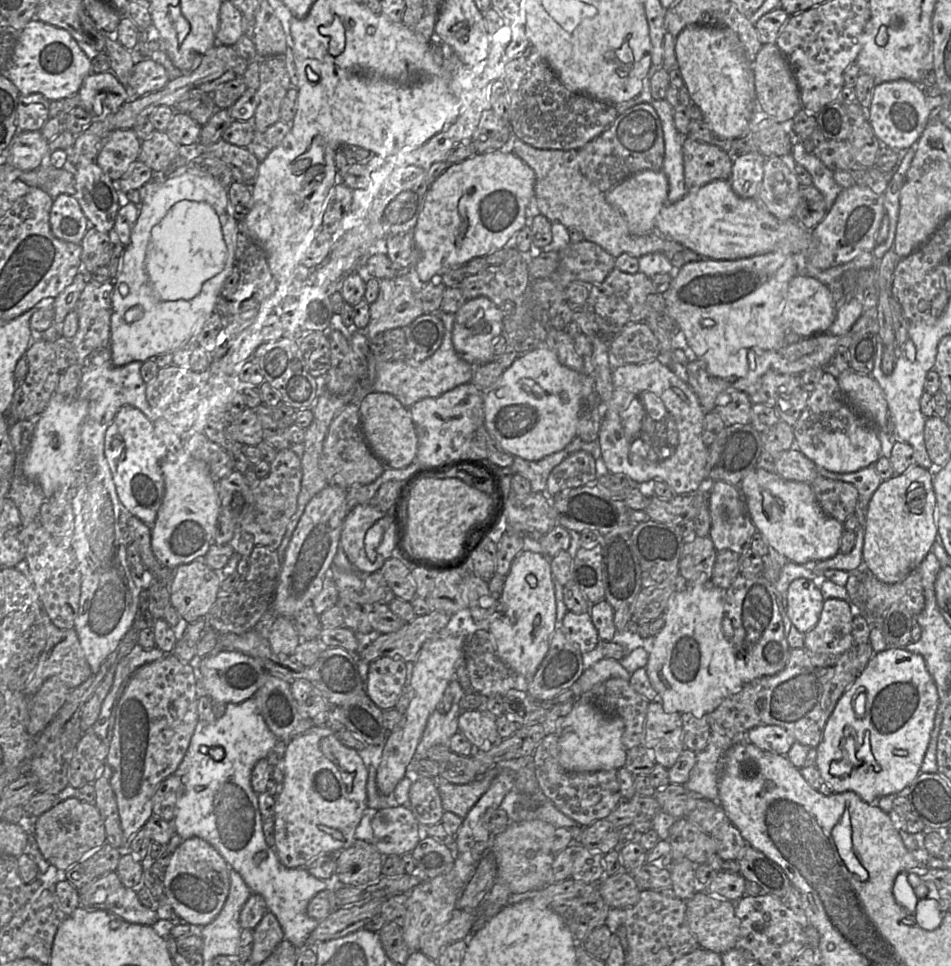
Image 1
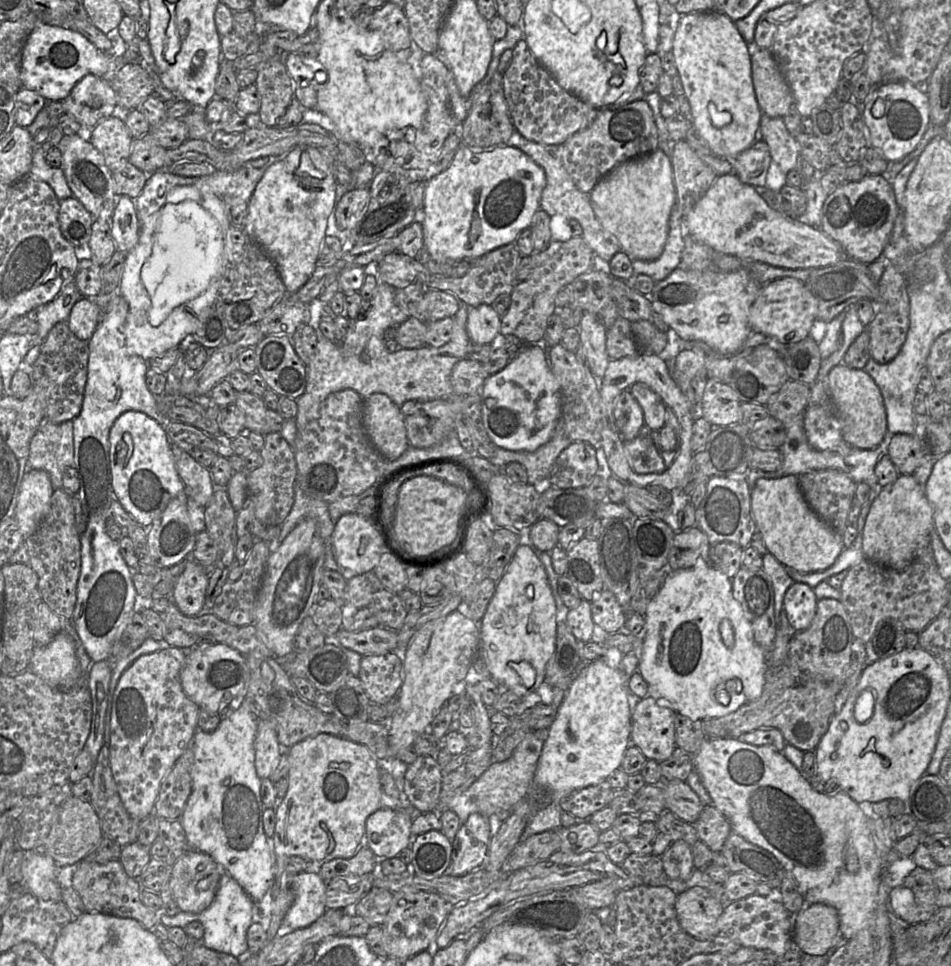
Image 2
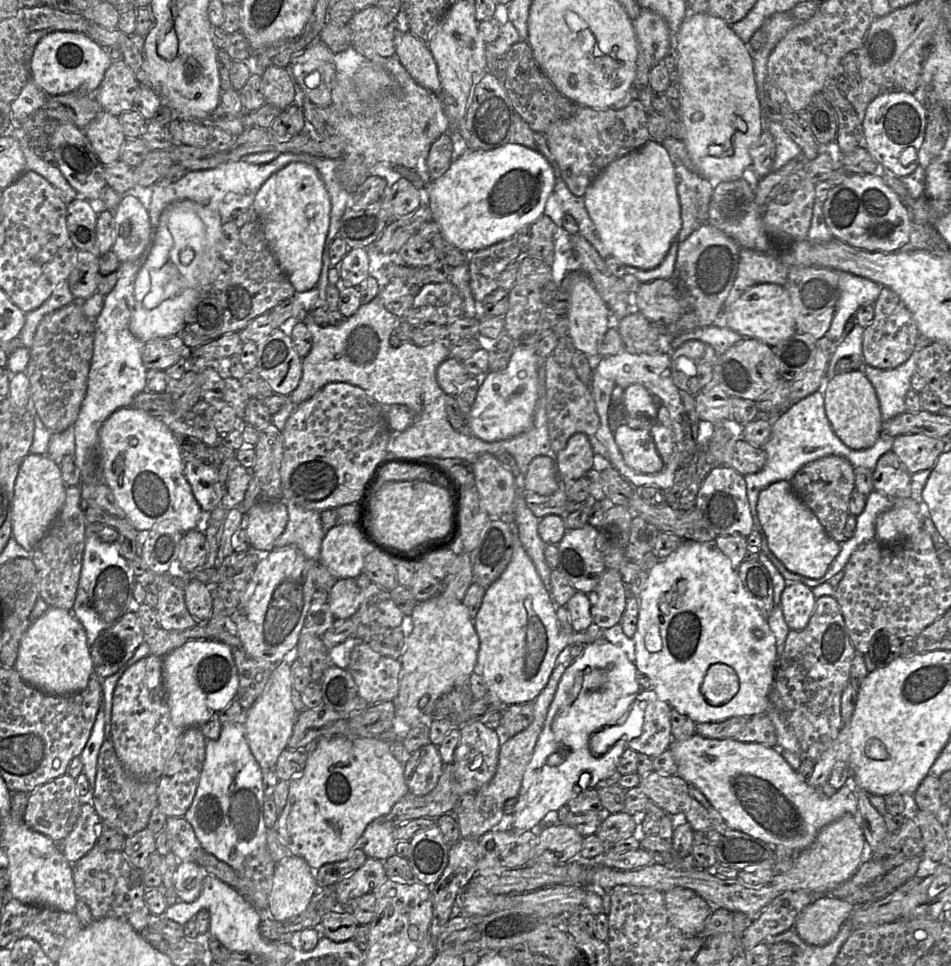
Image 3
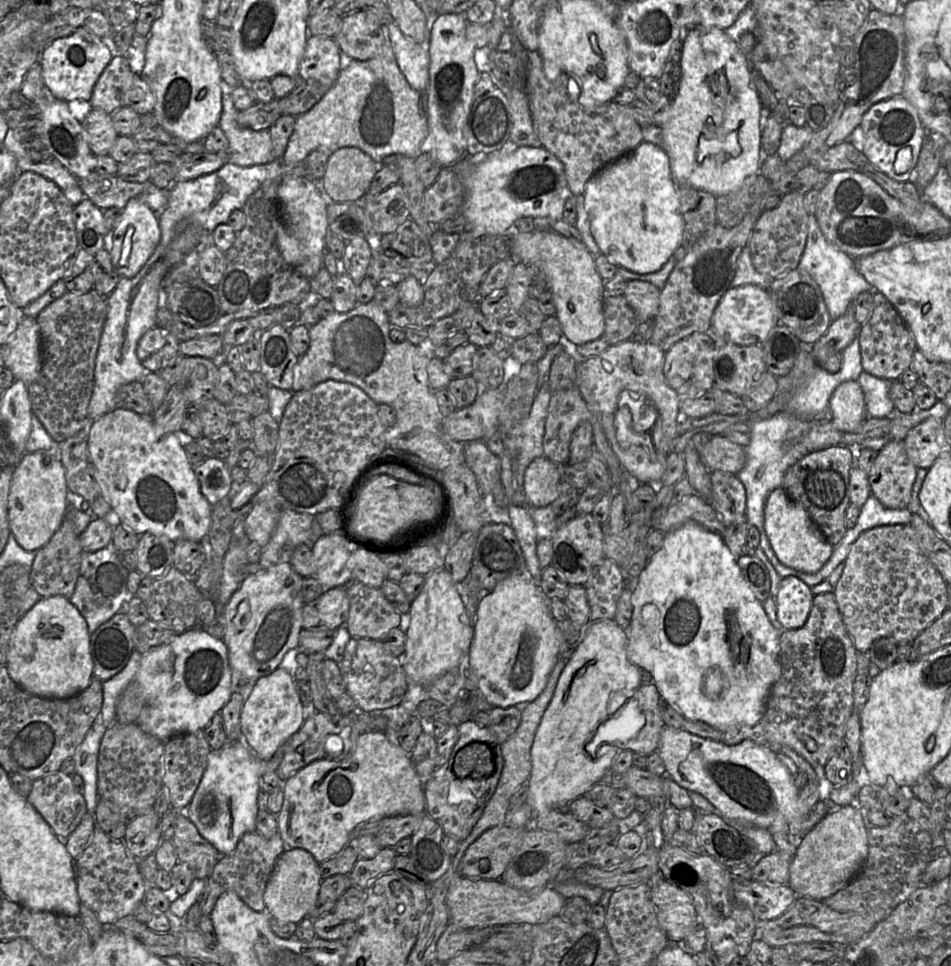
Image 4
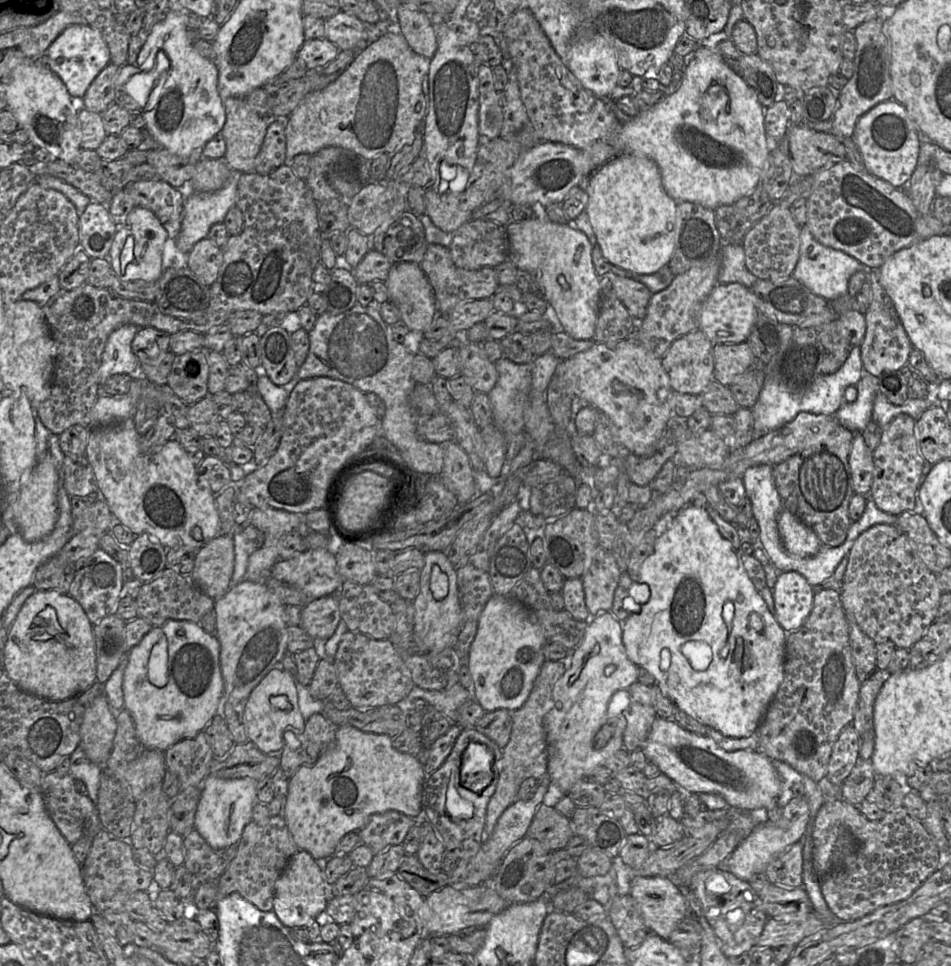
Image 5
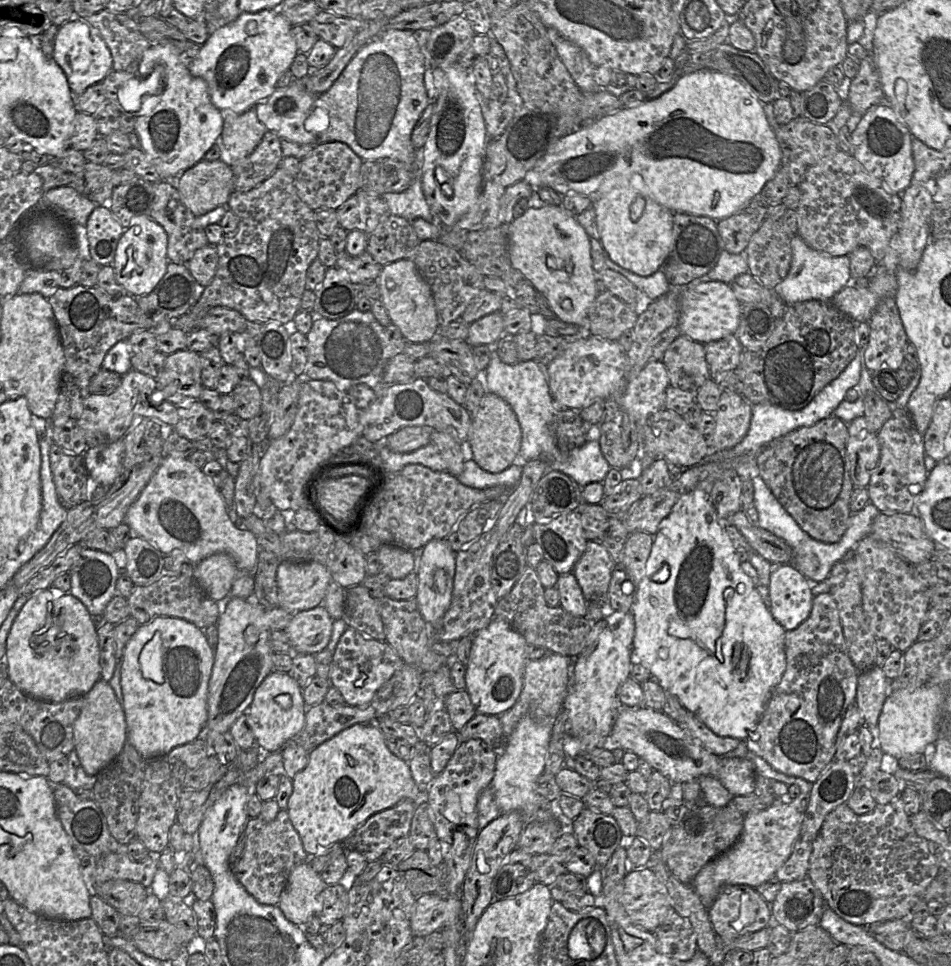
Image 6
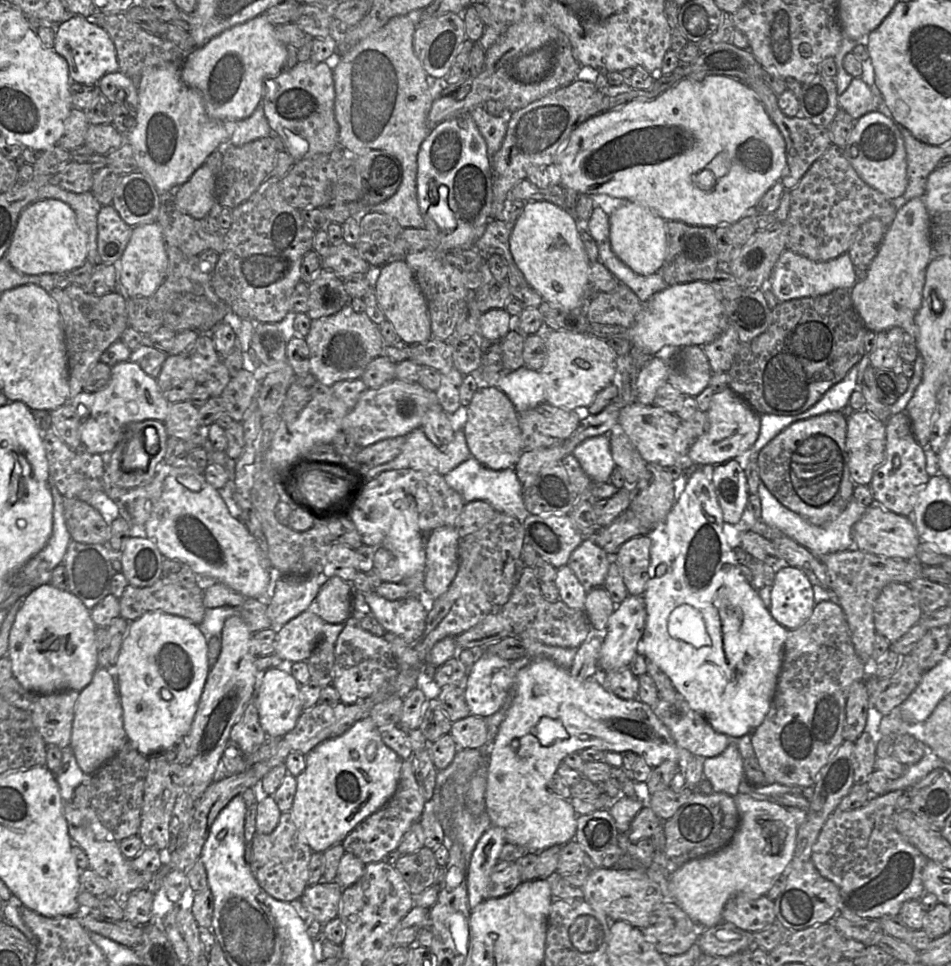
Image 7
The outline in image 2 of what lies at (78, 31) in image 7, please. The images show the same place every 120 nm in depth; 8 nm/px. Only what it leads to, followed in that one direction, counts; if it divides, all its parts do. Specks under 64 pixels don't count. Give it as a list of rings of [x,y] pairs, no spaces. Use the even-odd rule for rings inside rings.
[[[41,23],[32,30],[24,45],[20,79],[23,88],[38,92],[47,101],[62,101],[85,75],[92,74],[111,82],[117,71],[117,65],[109,61],[94,44],[79,32],[58,25]]]

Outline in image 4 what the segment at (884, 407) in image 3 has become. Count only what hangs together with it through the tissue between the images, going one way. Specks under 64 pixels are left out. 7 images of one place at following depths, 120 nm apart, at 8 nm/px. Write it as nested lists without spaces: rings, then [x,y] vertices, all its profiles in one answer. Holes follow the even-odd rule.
[[[862,371],[858,378],[865,399],[867,418],[887,417],[895,406],[889,396],[889,381]]]

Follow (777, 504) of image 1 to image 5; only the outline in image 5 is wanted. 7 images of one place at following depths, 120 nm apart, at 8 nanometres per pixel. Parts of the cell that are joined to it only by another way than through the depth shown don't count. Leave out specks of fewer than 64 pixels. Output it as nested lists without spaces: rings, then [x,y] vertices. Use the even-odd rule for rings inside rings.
[[[783,509],[777,520],[780,538],[786,550],[799,557],[812,557],[818,553],[822,543],[817,535],[788,509]]]

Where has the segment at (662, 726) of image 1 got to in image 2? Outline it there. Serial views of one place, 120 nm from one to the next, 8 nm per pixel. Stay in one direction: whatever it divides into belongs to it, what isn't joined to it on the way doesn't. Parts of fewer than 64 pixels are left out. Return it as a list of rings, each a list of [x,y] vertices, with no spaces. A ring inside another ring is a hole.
[[[651,696],[640,699],[631,716],[630,743],[638,747],[647,759],[657,762],[668,759],[677,747],[675,714],[672,709],[659,706]]]

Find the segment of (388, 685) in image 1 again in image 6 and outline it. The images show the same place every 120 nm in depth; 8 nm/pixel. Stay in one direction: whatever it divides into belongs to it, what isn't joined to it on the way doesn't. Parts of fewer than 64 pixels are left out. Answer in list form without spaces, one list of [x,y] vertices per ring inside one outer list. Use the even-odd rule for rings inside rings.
[[[347,627],[333,652],[330,684],[339,690],[346,704],[366,705],[403,664],[402,659],[385,640],[378,641],[366,637],[356,629]]]

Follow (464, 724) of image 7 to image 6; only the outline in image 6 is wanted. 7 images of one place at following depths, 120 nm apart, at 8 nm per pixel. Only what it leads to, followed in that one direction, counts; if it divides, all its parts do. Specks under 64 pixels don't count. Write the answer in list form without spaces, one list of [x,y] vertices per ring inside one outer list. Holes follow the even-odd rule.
[[[476,714],[456,732],[462,741],[481,739],[492,749],[498,749],[506,744],[499,717],[495,715]]]

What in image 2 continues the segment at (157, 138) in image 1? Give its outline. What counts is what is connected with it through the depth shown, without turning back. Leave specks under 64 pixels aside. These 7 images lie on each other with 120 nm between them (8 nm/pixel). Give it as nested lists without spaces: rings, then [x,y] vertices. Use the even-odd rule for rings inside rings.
[[[151,132],[133,140],[128,159],[132,165],[147,175],[165,167],[167,149],[157,143]]]

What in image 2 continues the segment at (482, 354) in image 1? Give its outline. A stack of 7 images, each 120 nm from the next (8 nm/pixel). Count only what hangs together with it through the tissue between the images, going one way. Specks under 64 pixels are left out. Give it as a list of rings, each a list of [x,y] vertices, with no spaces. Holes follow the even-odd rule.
[[[487,304],[468,308],[467,335],[471,343],[488,344],[500,332],[501,317]]]

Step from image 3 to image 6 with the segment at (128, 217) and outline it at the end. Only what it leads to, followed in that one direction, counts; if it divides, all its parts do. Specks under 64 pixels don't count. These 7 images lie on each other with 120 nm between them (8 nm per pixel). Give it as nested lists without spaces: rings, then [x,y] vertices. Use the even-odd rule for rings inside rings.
[[[141,215],[132,220],[130,226],[124,229],[118,241],[114,260],[111,264],[117,282],[123,286],[127,294],[141,297],[151,293],[161,281],[167,271],[169,259],[167,257],[167,235],[163,227],[150,216]]]

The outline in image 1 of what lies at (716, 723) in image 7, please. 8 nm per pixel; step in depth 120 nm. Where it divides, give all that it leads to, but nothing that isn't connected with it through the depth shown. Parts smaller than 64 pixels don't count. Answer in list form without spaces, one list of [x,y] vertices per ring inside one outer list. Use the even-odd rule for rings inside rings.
[[[712,582],[689,584],[670,597],[663,612],[664,627],[649,646],[649,658],[645,667],[650,683],[657,692],[657,700],[667,713],[691,713],[701,718],[713,712],[729,696],[738,693],[744,686],[738,674],[733,639],[727,639],[722,631],[726,590]]]

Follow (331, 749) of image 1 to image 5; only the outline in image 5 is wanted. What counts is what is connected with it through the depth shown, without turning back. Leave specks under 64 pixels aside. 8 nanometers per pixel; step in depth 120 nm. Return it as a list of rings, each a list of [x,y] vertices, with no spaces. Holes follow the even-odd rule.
[[[342,725],[317,761],[313,765],[301,766],[289,779],[282,816],[299,850],[308,852],[323,864],[333,855],[342,837],[349,832],[360,831],[373,814],[396,811],[416,817],[423,810],[424,781],[423,765],[411,754],[398,752],[392,745],[392,738]]]

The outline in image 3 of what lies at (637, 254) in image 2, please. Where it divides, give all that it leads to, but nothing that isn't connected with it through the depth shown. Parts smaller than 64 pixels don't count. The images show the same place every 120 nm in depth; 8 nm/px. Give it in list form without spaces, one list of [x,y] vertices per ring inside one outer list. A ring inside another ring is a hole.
[[[654,140],[611,162],[590,183],[583,198],[585,208],[610,257],[615,257],[626,266],[649,270],[660,265],[681,229],[681,206],[676,188],[674,159],[662,144]]]

